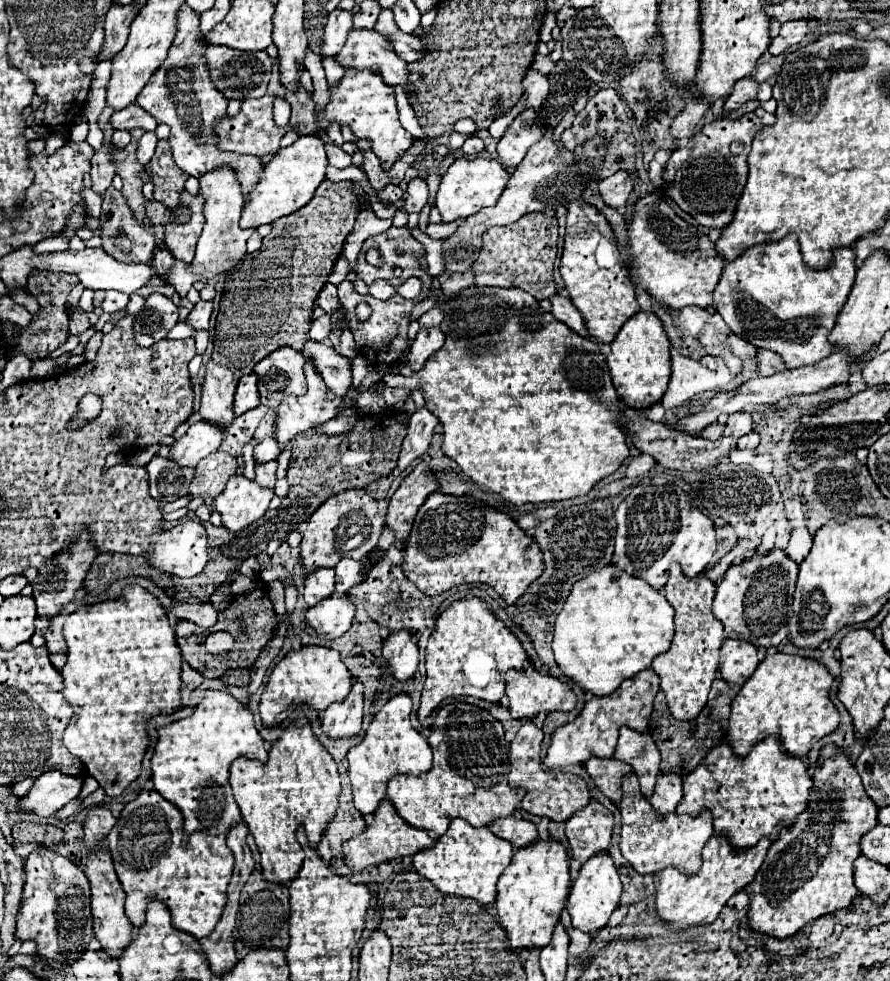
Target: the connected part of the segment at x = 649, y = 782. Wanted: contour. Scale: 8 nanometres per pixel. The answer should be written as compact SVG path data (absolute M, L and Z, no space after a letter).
M624 726L620 730L614 758L634 768L644 798L650 798L654 794L654 784L660 774L660 754L650 734L640 734Z

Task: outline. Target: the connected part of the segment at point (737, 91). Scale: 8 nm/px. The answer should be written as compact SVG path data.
M752 76L742 78L738 84L734 84L732 94L728 96L728 100L724 102L726 110L738 110L740 106L744 106L750 100L756 100L756 92L758 92L758 82Z

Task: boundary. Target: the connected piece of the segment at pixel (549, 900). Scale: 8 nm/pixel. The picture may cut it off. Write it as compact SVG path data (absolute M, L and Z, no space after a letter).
M538 840L528 848L516 850L510 866L498 880L498 924L508 936L508 948L512 952L526 948L544 948L566 908L568 898L568 856L566 848L556 840Z

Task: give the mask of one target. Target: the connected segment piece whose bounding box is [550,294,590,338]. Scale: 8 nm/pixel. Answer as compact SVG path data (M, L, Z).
M556 294L554 298L550 298L550 302L552 302L552 314L554 314L560 322L564 322L564 324L566 324L570 330L574 330L576 334L590 338L590 336L588 336L588 330L586 330L586 326L584 326L584 318L582 318L582 314L578 312L578 308L572 304L570 298L566 298L566 296L562 296L562 294Z

